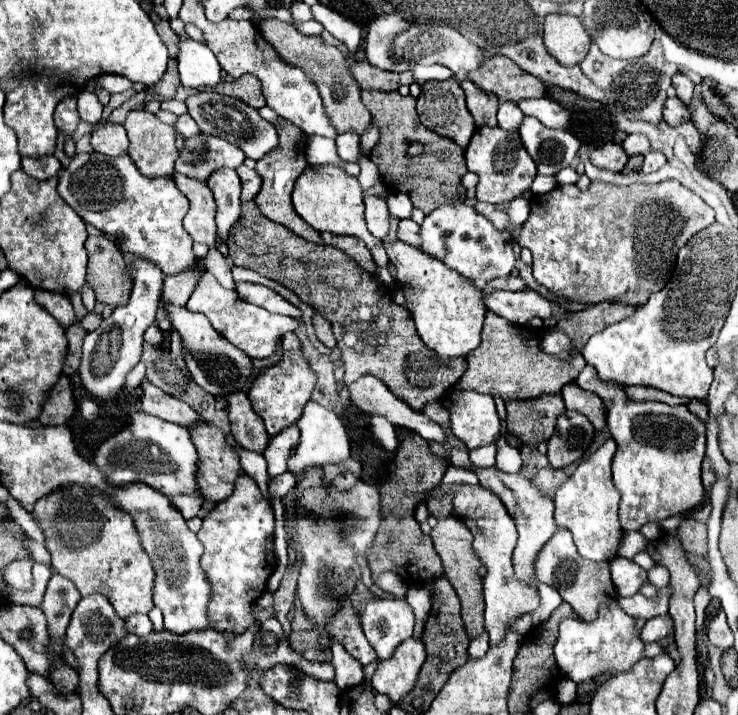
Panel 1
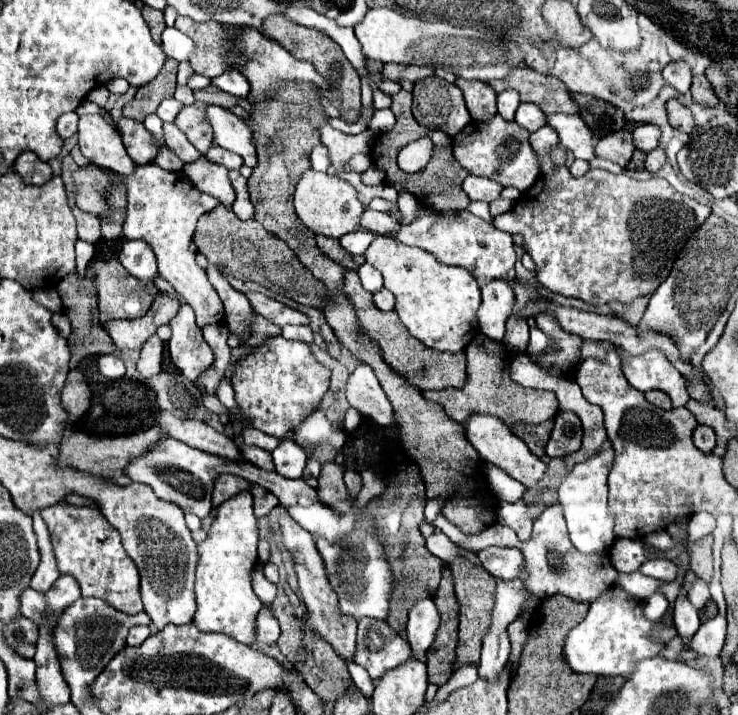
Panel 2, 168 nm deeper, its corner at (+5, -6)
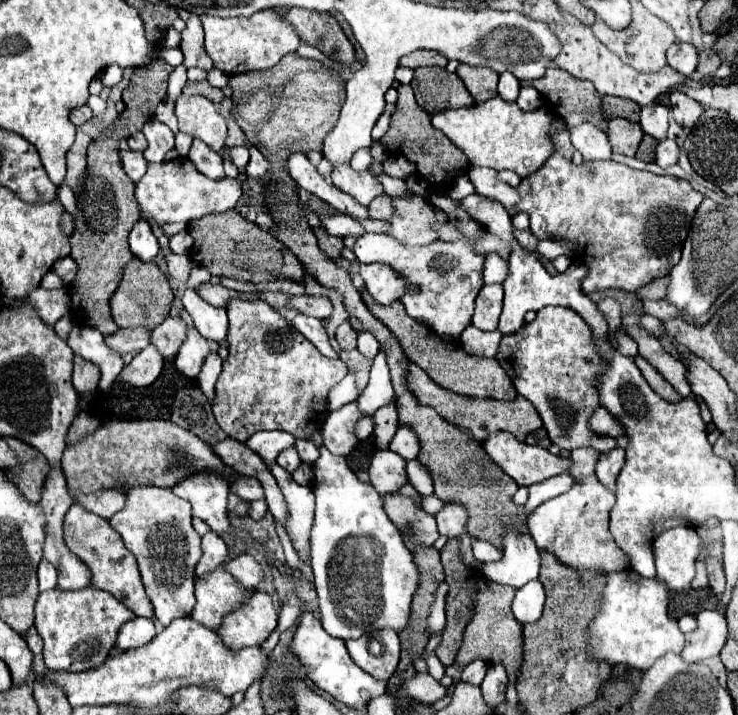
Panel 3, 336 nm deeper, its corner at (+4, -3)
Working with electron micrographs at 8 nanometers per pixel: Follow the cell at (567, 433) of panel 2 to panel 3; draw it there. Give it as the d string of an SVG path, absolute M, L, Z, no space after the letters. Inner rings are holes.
M543 307L541 311L537 311L533 323L523 325L515 335L503 337L497 361L501 363L501 367L505 367L507 375L511 375L517 393L529 399L533 407L539 411L553 445L565 451L573 451L587 445L593 445L599 451L609 451L611 447L615 447L615 439L597 439L593 437L593 431L589 431L589 415L593 413L593 407L599 407L595 377L603 371L605 365L601 363L597 349L593 347L591 329L579 315L575 315L575 311L567 307Z

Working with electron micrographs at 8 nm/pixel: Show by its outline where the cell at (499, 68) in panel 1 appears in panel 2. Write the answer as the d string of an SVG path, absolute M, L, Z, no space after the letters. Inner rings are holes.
M514 68L508 78L504 80L492 80L490 82L496 92L502 90L516 90L520 94L522 102L536 102L544 114L578 114L578 106L566 90L564 82L560 82L556 76L540 74L532 68Z

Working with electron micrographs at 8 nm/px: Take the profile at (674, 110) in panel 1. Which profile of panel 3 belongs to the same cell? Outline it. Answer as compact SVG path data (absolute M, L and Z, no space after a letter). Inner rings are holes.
M671 91L671 111L673 111L673 119L685 127L691 129L695 125L695 121L699 119L699 115L703 113L703 107L693 101L691 97L687 97L681 91Z

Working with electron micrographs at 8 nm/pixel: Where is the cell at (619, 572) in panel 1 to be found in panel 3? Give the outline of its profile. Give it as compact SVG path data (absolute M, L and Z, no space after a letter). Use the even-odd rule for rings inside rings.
M673 527L653 541L657 581L675 593L687 593L695 577L701 539L693 527Z

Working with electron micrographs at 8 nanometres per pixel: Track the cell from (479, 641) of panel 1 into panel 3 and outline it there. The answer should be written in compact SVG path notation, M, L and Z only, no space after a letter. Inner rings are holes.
M473 661L463 669L461 681L471 683L471 685L479 685L483 681L483 677L485 677L485 671L487 671L487 663L485 661Z

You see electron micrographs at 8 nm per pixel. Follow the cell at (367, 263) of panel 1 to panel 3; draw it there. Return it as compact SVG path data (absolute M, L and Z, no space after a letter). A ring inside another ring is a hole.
M315 227L313 231L315 231L315 235L317 235L319 249L321 249L327 257L331 257L331 259L339 259L339 257L341 257L341 253L343 253L343 249L345 249L343 239L329 235L325 227Z

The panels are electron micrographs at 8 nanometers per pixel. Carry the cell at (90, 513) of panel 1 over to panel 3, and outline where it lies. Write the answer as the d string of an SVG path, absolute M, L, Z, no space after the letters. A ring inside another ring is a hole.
M71 505L71 509L65 515L63 521L63 531L65 531L65 545L73 555L77 555L91 571L91 585L97 589L103 589L111 593L115 599L119 599L127 609L135 611L139 617L151 617L153 619L153 609L149 603L149 597L145 595L137 561L133 555L127 551L123 545L121 535L109 525L107 519L85 511L81 505Z

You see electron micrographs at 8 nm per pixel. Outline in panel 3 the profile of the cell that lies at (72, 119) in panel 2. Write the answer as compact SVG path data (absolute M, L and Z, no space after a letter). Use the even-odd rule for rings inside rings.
M83 105L83 107L73 109L69 119L71 119L71 123L73 123L75 127L81 127L81 125L83 125L83 123L87 123L91 117L93 117L93 115L91 115L91 109L89 109L87 105Z

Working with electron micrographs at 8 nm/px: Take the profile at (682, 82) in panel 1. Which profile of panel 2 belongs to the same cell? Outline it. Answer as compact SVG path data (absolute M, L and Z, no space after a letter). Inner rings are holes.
M678 60L678 62L670 62L664 70L662 70L662 76L664 80L674 86L678 92L686 94L690 90L690 84L692 84L692 74L690 74L690 68L686 62Z

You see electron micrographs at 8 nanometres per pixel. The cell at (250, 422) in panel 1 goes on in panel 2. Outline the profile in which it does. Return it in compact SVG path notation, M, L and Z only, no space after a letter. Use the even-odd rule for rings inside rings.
M240 446L244 458L248 462L252 462L254 466L260 466L262 470L274 470L274 464L272 464L272 456L270 452L258 448L258 446Z

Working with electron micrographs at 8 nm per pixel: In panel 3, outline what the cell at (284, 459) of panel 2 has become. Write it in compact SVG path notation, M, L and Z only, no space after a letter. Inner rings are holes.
M289 447L289 449L283 449L277 459L275 459L281 467L285 467L289 473L293 473L299 465L301 465L301 459L299 459L299 453L295 447Z

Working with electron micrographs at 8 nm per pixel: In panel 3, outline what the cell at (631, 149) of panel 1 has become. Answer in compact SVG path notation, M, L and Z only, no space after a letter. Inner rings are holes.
M659 103L643 107L641 109L639 125L641 125L643 133L651 135L653 139L657 139L657 141L665 139L667 127L669 127L669 109L663 107L663 105L659 105Z

